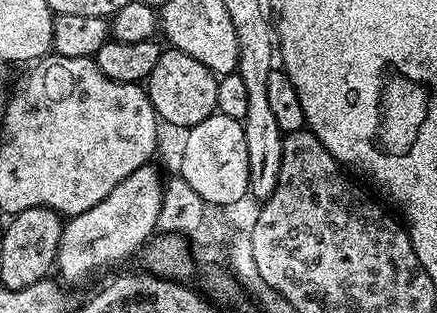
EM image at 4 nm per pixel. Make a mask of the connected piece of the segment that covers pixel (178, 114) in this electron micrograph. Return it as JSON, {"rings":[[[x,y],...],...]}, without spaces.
{"rings":[[[176,48],[164,49],[145,82],[145,91],[162,121],[192,128],[216,111],[218,77],[204,63]]]}

